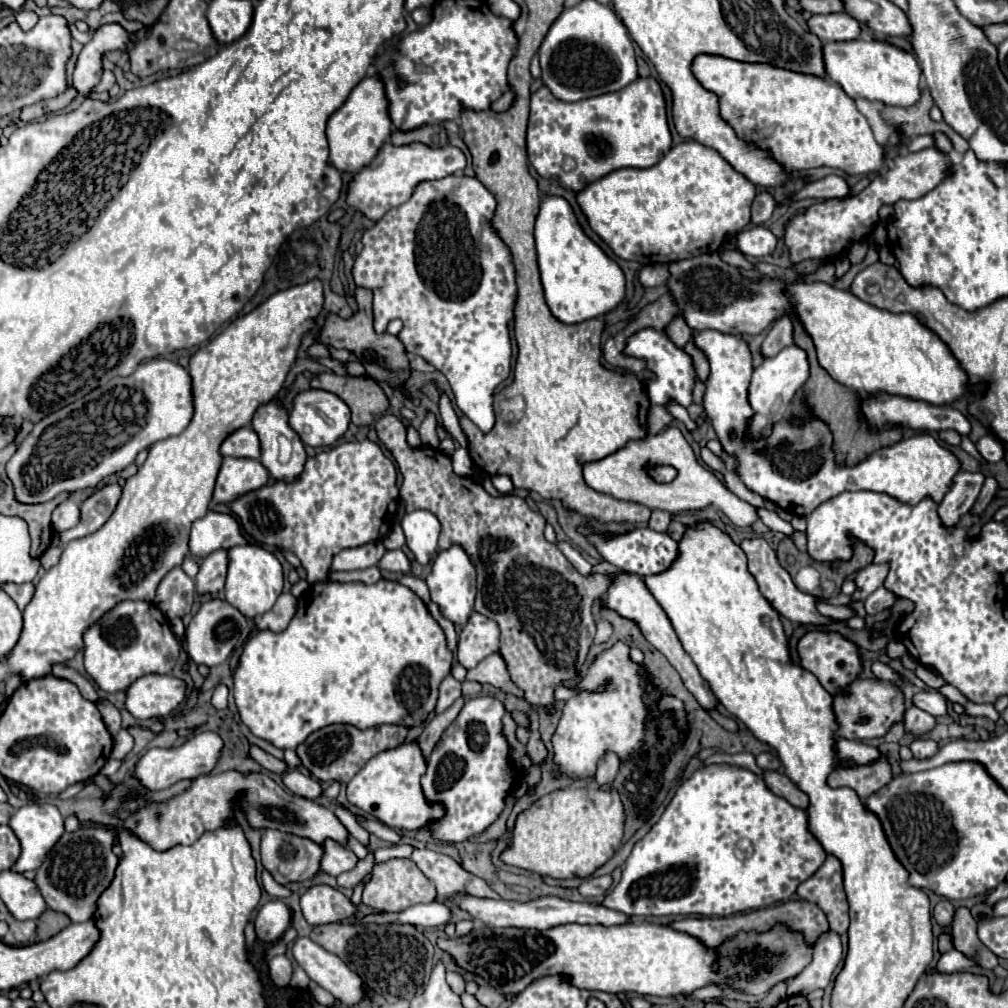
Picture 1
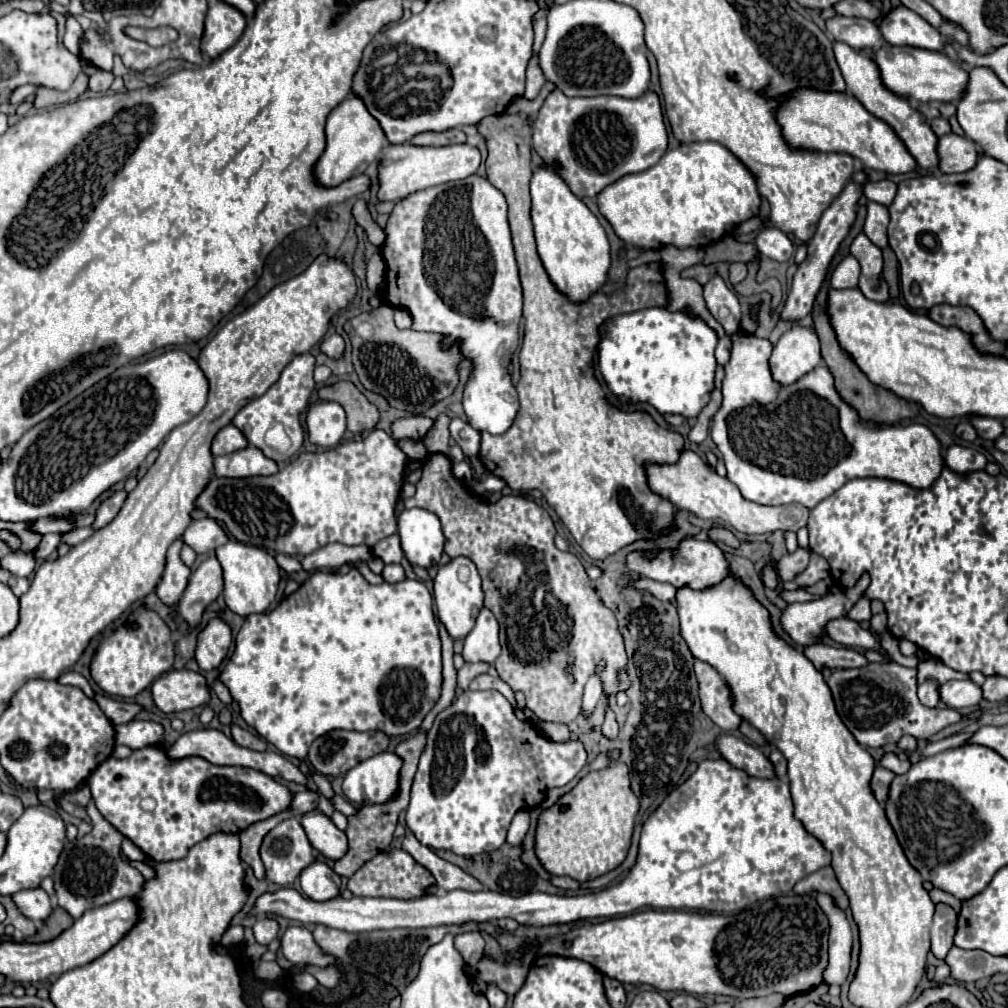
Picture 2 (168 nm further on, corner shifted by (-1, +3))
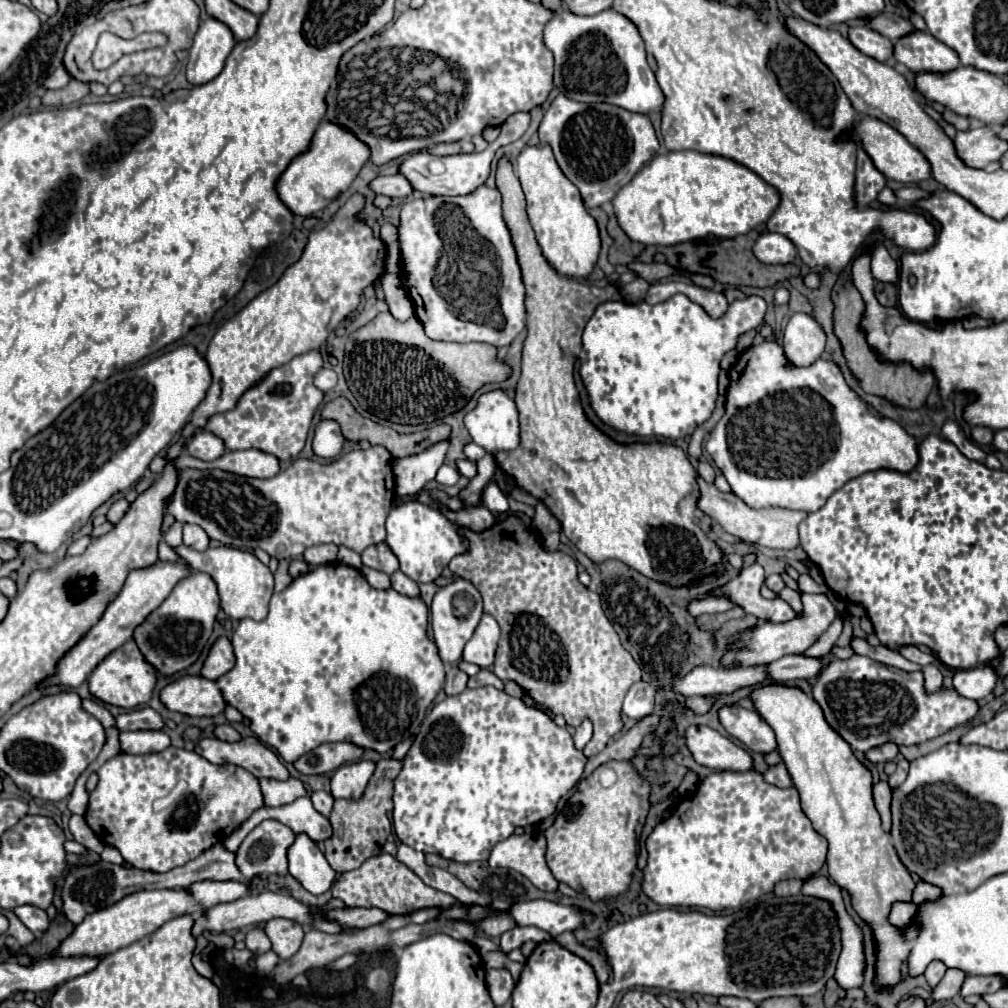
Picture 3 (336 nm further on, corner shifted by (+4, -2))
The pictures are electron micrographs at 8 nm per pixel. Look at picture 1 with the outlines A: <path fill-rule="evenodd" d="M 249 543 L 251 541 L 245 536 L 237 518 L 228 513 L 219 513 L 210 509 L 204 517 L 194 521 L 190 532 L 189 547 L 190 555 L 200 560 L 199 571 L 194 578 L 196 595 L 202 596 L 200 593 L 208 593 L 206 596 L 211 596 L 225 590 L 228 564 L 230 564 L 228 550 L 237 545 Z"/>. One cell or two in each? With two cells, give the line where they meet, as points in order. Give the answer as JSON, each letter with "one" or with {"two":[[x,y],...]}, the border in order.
{"A":{"two":[[227,550],[225,548],[217,548],[199,559]]}}

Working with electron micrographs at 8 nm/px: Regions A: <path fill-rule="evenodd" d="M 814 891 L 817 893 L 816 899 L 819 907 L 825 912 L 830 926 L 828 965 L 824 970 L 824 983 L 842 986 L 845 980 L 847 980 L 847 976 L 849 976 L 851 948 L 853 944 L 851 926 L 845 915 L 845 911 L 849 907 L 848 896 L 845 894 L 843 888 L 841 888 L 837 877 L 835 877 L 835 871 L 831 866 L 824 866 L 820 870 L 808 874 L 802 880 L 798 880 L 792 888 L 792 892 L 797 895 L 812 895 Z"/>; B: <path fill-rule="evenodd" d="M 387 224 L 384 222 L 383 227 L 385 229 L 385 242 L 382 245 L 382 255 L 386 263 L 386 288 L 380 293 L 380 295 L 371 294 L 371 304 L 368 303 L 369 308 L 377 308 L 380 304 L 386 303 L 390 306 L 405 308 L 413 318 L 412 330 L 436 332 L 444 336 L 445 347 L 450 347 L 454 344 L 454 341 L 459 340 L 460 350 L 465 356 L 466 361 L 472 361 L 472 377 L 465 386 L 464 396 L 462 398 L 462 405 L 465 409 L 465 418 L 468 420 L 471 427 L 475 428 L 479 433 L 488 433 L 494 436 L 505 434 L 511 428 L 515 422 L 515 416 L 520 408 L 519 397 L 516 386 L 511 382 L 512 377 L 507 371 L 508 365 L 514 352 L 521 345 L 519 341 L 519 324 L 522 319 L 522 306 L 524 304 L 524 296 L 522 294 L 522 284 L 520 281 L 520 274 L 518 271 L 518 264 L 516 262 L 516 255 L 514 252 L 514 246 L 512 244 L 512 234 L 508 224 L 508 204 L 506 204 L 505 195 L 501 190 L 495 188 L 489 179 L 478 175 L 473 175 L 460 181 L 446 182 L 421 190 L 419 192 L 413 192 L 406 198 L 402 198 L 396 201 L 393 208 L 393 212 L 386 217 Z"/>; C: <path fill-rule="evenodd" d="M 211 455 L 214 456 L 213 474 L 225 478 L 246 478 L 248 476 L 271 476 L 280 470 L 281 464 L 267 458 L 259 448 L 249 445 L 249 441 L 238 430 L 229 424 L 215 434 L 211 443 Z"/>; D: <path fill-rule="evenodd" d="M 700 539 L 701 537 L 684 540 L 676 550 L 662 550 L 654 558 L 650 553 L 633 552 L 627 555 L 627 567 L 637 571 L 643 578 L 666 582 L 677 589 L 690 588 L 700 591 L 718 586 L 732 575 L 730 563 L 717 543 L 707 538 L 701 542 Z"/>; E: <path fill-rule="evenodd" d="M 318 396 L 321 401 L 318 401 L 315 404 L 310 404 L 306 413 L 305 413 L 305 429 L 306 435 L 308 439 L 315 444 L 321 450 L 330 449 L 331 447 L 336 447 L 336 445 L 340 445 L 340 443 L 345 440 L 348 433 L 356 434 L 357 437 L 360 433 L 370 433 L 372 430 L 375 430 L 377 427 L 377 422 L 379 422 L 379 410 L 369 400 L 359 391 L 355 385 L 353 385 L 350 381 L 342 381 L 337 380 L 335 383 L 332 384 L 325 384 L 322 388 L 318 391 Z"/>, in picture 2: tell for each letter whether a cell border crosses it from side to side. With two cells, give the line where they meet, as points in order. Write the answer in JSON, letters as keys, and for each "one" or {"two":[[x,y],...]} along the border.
{"A":{"two":[[817,893],[829,893],[835,899],[835,903],[845,910]]},"B":"one","C":{"two":[[248,445],[229,453],[214,456]]},"D":"one","E":{"two":[[321,401],[335,401],[342,408],[345,414],[345,429],[348,432]]}}

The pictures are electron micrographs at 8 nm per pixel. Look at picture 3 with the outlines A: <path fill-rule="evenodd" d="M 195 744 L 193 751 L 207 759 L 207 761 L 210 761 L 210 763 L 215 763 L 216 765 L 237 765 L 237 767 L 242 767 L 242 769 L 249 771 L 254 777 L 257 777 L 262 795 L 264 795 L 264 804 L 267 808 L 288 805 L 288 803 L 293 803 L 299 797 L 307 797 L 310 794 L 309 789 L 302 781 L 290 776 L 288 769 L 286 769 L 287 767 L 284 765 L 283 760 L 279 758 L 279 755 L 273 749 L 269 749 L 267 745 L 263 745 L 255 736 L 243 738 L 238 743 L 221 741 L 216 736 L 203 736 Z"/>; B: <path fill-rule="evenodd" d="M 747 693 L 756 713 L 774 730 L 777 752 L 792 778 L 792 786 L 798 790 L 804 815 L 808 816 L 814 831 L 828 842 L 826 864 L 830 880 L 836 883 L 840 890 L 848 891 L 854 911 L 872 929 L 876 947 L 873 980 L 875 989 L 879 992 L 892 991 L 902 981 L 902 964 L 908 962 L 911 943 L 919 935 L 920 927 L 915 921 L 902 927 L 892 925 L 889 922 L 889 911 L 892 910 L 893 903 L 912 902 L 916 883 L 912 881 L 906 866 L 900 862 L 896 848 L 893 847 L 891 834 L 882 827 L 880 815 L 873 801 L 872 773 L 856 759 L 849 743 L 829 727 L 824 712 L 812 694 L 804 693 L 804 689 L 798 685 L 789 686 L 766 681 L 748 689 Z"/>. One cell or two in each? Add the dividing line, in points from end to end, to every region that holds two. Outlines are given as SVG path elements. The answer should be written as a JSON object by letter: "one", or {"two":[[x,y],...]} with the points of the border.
{"A":{"two":[[290,777],[285,780],[262,777],[259,780]]},"B":"one"}

